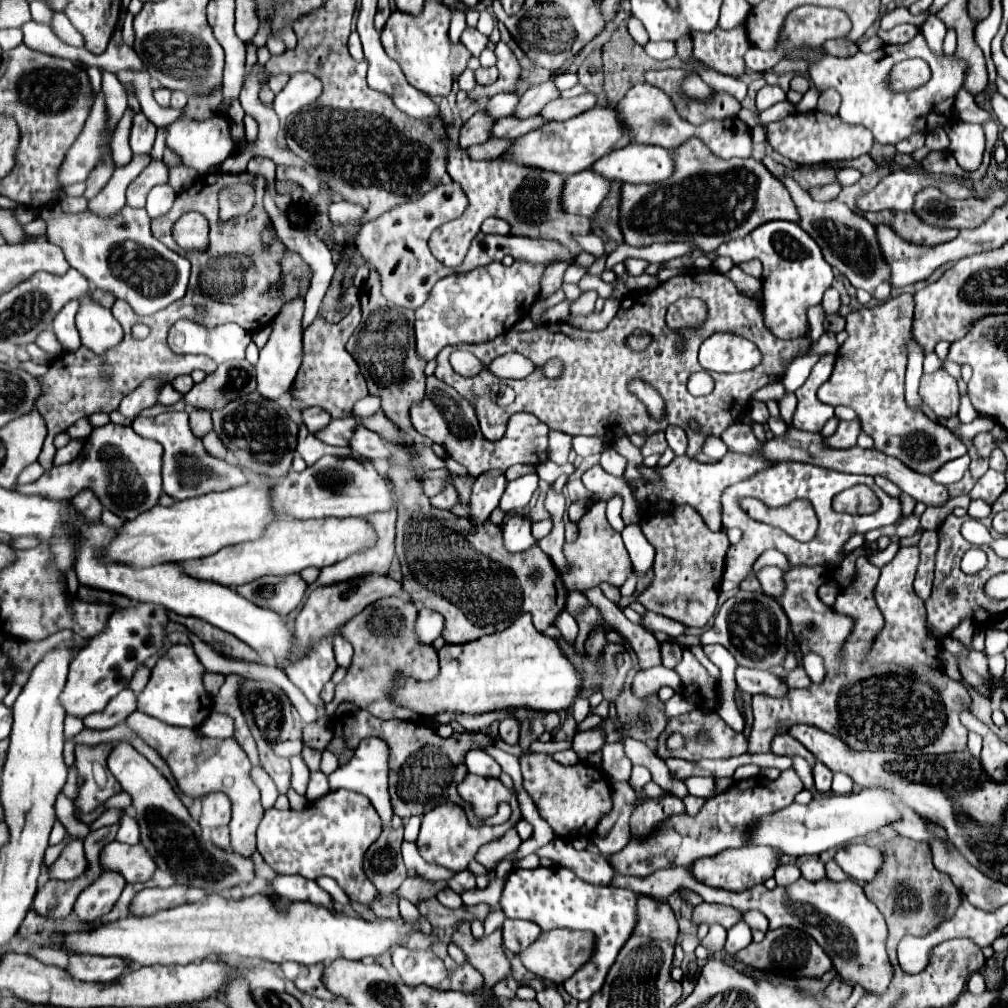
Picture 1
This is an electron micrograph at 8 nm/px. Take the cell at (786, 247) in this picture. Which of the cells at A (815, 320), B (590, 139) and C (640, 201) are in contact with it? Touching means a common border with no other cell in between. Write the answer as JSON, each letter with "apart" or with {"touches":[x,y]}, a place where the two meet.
{"A":{"touches":[807,318]},"B":"apart","C":{"touches":[755,228]}}

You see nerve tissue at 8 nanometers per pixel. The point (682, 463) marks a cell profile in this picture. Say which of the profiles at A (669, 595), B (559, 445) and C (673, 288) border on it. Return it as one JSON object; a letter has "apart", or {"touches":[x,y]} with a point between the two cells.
{"A":{"touches":[690,506]},"B":"apart","C":{"touches":[617,438]}}

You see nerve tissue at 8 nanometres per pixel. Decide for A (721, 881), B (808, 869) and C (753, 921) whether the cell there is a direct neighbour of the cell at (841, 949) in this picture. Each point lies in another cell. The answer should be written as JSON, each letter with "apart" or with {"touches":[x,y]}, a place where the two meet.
{"A":{"touches":[721,888]},"B":{"touches":[812,880]},"C":{"touches":[760,912]}}

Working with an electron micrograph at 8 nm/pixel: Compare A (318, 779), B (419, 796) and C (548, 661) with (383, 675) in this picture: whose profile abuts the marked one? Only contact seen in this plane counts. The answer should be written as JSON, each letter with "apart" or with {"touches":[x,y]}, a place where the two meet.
{"A":"apart","B":{"touches":[389,718]},"C":{"touches":[415,679]}}

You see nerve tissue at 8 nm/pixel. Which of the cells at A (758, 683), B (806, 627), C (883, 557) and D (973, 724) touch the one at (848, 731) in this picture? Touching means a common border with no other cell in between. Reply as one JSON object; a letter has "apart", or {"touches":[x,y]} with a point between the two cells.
{"A":{"touches":[770,695]},"B":{"touches":[848,635]},"C":{"touches":[872,563]},"D":{"touches":[960,719]}}

